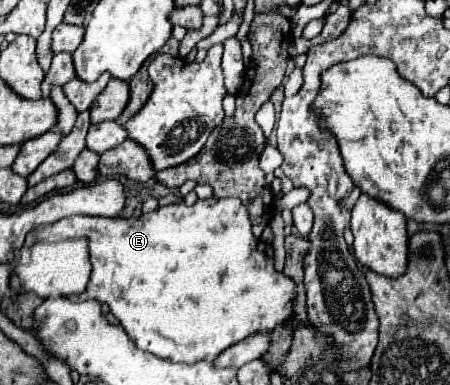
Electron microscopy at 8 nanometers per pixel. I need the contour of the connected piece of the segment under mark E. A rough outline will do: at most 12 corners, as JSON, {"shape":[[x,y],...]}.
{"shape":[[235,197],[75,215],[139,349],[215,361],[293,315]]}

